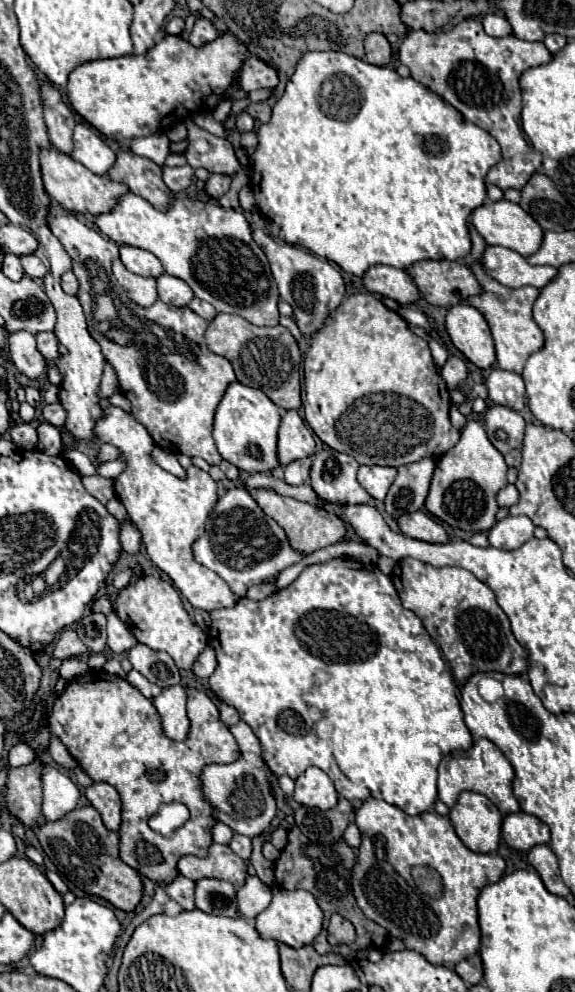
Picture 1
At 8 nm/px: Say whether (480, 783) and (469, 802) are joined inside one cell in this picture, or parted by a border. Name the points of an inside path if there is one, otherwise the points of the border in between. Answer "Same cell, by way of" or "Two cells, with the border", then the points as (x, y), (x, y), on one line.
Two cells, with the border (451, 808), (457, 804), (462, 792), (474, 791), (475, 793), (486, 795), (487, 799), (490, 799), (499, 808), (501, 815), (504, 816)

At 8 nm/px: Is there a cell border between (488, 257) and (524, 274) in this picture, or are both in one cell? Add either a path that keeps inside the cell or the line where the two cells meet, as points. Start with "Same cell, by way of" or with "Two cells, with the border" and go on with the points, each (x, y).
Same cell, by way of (495, 250), (528, 273)

